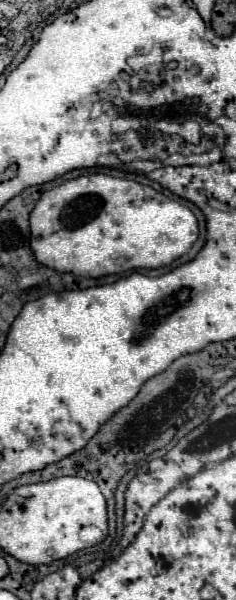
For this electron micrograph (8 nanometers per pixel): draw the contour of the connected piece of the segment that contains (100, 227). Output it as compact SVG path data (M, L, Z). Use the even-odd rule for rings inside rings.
M103 173L69 179L41 195L31 217L35 259L61 273L105 277L129 269L157 269L189 251L199 237L195 215L153 187Z

